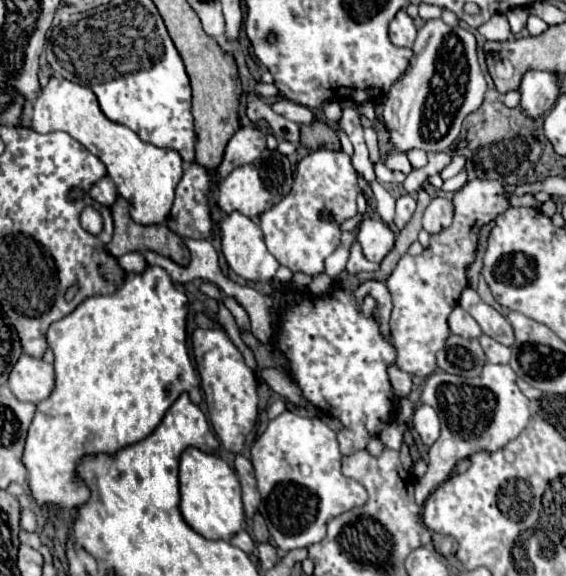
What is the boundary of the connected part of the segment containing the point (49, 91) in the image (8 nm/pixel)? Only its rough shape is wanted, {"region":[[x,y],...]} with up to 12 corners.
{"region":[[53,76],[35,132],[61,130],[107,166],[137,224],[165,224],[183,160],[107,120]]}

